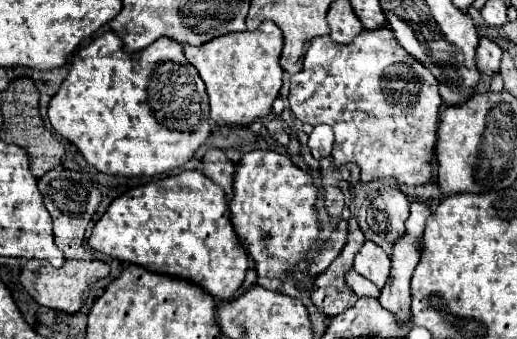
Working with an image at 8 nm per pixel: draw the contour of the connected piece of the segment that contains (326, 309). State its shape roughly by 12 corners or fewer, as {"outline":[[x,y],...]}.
{"outline":[[351,217],[347,243],[313,283],[311,301],[329,319],[357,295],[345,283],[365,237]]}

